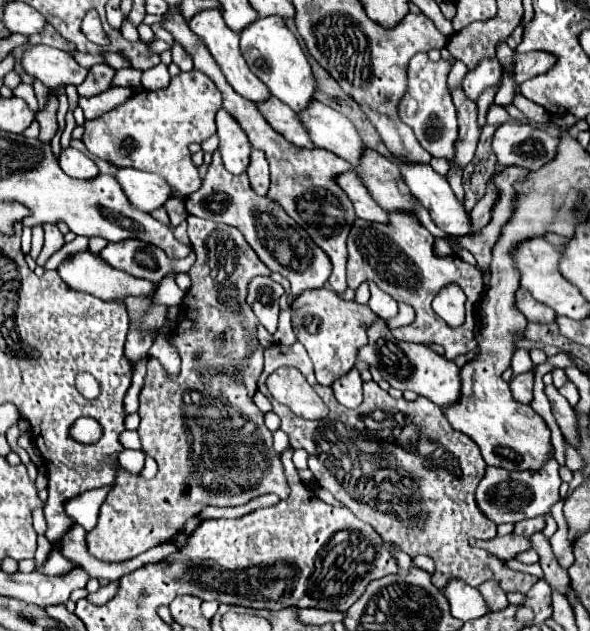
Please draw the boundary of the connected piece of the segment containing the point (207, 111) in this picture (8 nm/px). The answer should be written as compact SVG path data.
M193 69L171 77L167 89L133 93L123 105L85 121L83 143L99 159L117 167L135 167L163 177L175 197L187 197L201 187L201 177L191 161L189 143L203 143L215 135L215 113L221 107L221 93L215 83Z

